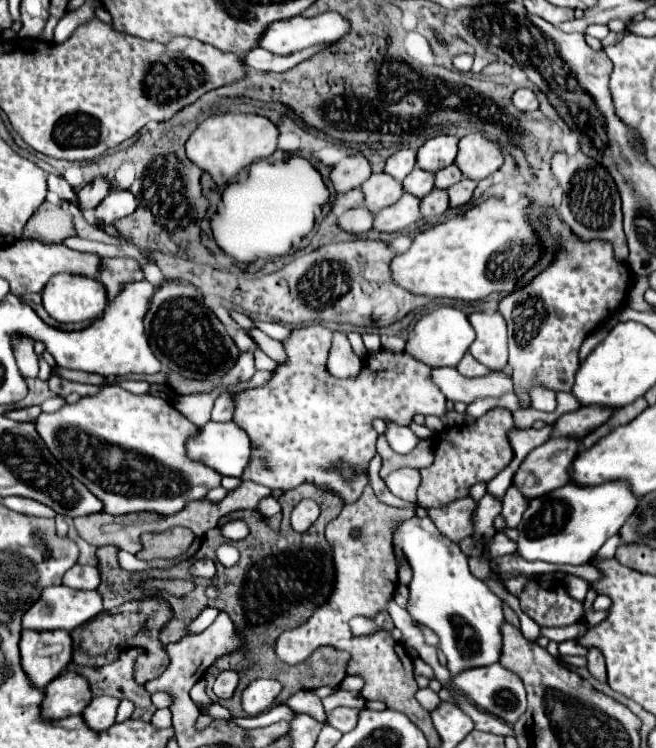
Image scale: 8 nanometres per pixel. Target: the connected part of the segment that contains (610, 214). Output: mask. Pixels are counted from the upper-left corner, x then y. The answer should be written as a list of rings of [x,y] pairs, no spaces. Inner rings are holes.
[[[581,150],[577,154],[557,152],[551,158],[551,170],[559,178],[559,184],[563,188],[563,200],[559,206],[561,220],[569,226],[569,230],[579,236],[579,240],[605,240],[613,244],[615,260],[627,262],[627,240],[623,234],[623,212],[621,212],[621,196],[619,190],[611,178],[611,174],[593,158],[583,154]]]

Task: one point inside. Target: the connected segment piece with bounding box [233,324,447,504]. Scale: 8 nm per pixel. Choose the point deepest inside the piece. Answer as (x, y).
(304, 424)

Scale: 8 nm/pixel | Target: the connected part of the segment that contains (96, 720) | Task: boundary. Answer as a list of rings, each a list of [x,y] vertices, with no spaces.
[[[97,696],[91,700],[91,704],[85,708],[83,718],[93,730],[107,730],[109,726],[115,724],[117,716],[117,706],[121,700],[113,696]]]

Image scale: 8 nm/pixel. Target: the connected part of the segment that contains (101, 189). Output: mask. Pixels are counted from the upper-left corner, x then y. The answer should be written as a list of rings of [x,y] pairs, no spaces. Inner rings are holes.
[[[97,176],[93,182],[89,182],[81,192],[79,192],[79,204],[81,210],[93,210],[111,190],[111,180],[105,176]]]

